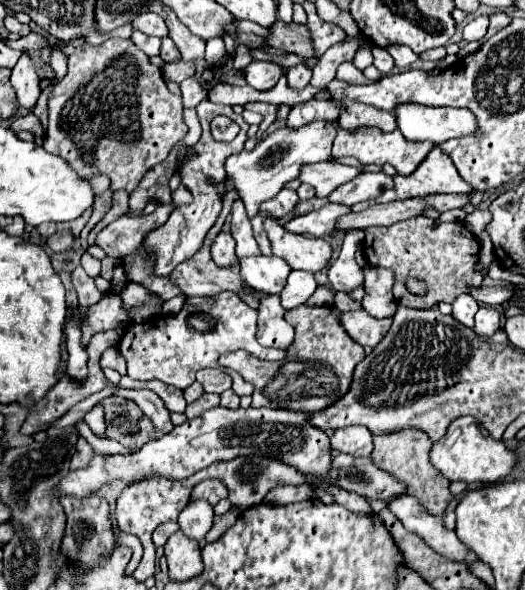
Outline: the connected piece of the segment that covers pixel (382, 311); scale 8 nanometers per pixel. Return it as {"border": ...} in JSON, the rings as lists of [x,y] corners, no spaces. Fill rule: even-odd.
{"border":[[[365,267],[363,275],[365,275],[363,309],[375,318],[393,317],[397,311],[391,293],[393,275],[387,269],[379,267]]]}

